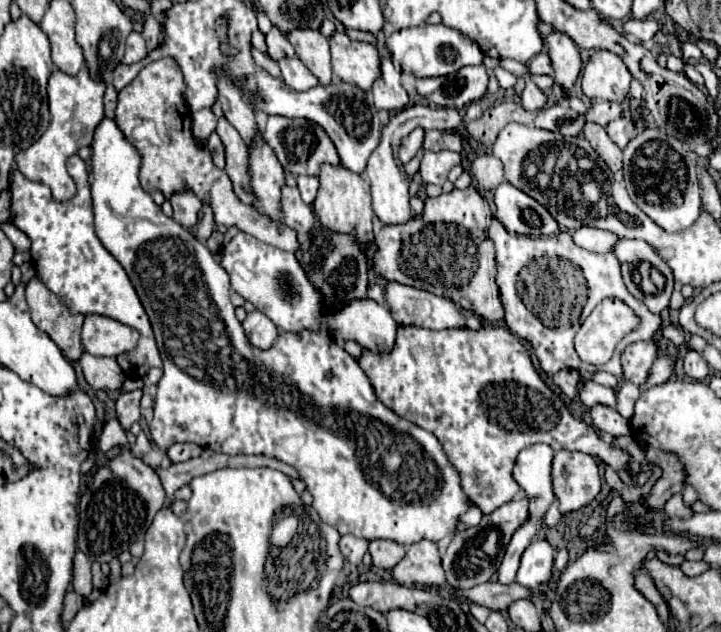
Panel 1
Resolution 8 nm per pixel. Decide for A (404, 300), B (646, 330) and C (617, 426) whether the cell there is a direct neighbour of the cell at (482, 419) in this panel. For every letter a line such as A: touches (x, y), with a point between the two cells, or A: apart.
A: touches (429, 328)
B: touches (512, 333)
C: touches (598, 432)

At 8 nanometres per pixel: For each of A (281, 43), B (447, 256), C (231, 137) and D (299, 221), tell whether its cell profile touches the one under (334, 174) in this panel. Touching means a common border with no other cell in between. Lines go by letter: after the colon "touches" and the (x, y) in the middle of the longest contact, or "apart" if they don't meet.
A: apart
B: touches (374, 245)
C: apart
D: touches (314, 213)

